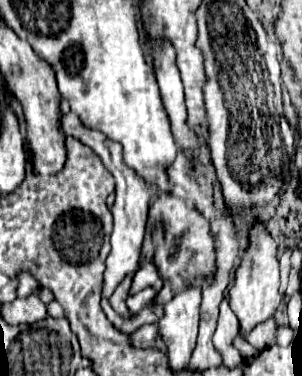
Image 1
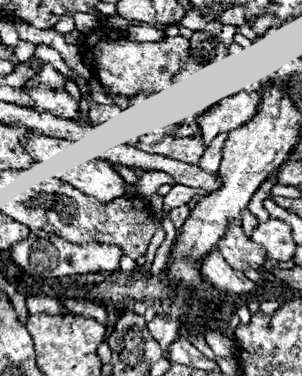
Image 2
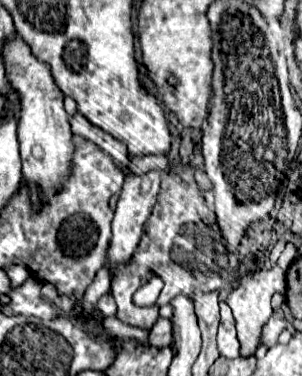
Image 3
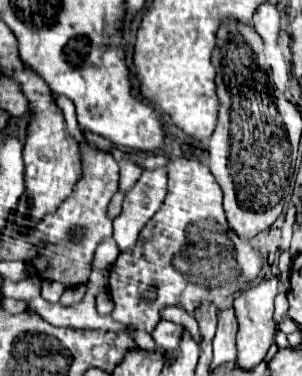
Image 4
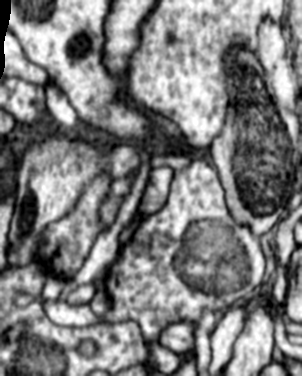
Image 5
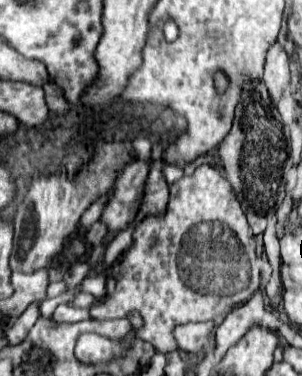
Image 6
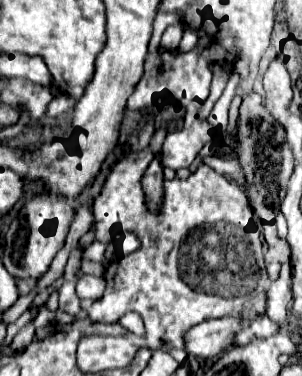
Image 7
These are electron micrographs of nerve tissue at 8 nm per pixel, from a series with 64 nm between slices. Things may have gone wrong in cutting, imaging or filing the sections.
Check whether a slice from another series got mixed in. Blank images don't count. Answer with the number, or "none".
2

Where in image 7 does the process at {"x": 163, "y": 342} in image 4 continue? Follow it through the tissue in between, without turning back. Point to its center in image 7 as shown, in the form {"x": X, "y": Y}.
{"x": 212, "y": 339}

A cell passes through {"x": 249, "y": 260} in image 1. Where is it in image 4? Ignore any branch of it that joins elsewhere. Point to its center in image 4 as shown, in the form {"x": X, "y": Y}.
{"x": 255, "y": 308}

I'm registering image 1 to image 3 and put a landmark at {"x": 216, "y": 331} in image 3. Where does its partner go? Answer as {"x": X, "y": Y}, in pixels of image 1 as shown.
{"x": 215, "y": 335}

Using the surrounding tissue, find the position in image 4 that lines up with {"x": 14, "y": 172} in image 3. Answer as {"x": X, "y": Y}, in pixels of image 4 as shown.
{"x": 17, "y": 174}

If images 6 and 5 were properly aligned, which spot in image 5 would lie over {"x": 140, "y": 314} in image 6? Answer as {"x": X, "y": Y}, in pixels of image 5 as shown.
{"x": 138, "y": 315}

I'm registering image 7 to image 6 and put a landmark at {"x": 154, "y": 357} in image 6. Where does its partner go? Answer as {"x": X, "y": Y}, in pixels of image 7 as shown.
{"x": 152, "y": 359}

